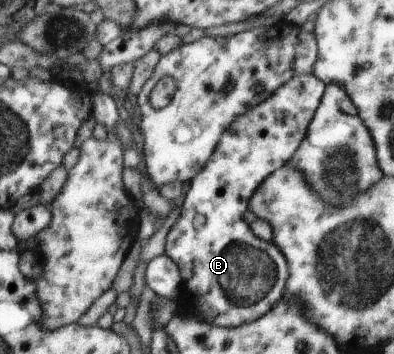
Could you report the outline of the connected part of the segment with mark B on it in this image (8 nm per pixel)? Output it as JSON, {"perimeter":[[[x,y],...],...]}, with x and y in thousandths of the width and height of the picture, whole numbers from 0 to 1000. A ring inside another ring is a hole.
{"perimeter":[[[797,206],[784,212],[756,212],[741,218],[723,240],[701,251],[680,277],[673,277],[660,294],[642,299],[640,308],[629,308],[624,319],[599,331],[579,362],[569,367],[556,390],[548,418],[541,424],[538,441],[528,449],[528,458],[518,466],[518,475],[508,486],[497,489],[497,497],[482,511],[477,525],[477,542],[472,562],[462,576],[462,599],[452,613],[447,630],[431,644],[424,675],[419,684],[419,715],[452,749],[459,782],[464,791],[464,814],[470,825],[470,845],[459,853],[459,864],[472,876],[485,873],[490,884],[472,884],[464,893],[470,898],[487,898],[497,907],[523,912],[546,924],[612,924],[627,912],[645,910],[660,895],[670,898],[678,881],[685,881],[718,842],[723,802],[734,782],[734,757],[728,734],[716,709],[690,684],[670,681],[657,669],[650,669],[629,630],[619,624],[617,605],[635,588],[635,559],[647,545],[647,537],[657,531],[660,520],[685,497],[701,477],[726,466],[736,446],[746,441],[751,424],[761,412],[761,404],[772,395],[779,376],[782,353],[794,336],[797,319],[812,294],[817,268],[825,257],[825,232],[817,232],[810,220],[797,215]]]}

